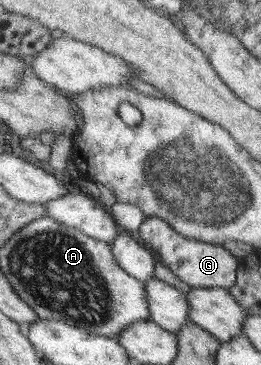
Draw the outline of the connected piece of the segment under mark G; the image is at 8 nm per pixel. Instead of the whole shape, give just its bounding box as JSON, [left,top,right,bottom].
[139,216,236,288]

